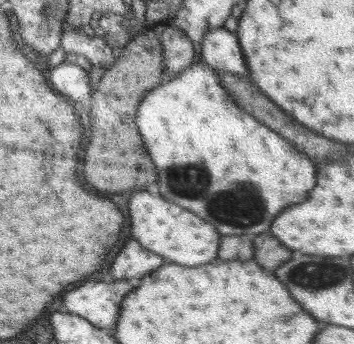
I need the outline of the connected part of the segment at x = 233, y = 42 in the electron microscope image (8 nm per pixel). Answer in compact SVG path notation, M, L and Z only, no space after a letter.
M225 27L210 30L206 36L202 36L202 42L197 48L199 61L214 69L249 78L246 59L240 49L236 33L230 32Z

